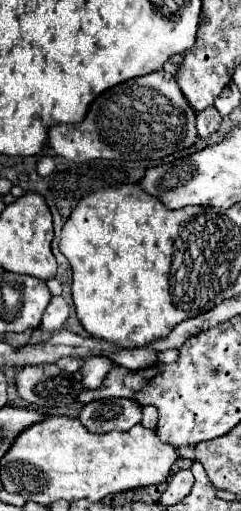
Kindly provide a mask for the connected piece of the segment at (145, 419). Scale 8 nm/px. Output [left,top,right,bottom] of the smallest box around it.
[141,407,157,429]

